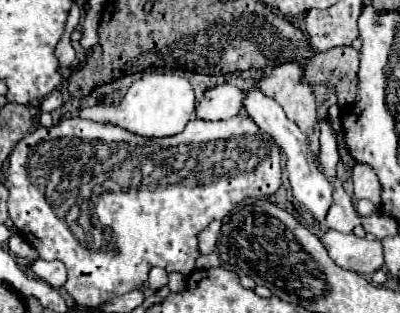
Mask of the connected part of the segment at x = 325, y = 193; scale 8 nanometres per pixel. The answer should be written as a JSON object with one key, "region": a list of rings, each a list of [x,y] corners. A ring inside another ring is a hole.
{"region":[[[252,86],[248,90],[244,90],[244,100],[242,100],[248,116],[266,132],[270,134],[276,144],[280,144],[280,148],[286,154],[286,170],[288,170],[288,178],[290,178],[290,186],[294,192],[294,198],[312,212],[314,216],[314,226],[320,228],[330,204],[332,204],[332,186],[328,184],[328,180],[324,178],[324,174],[316,168],[314,156],[310,152],[310,144],[308,144],[308,136],[292,122],[288,120],[288,116],[284,114],[284,110],[270,98],[266,96],[258,86]]]}

